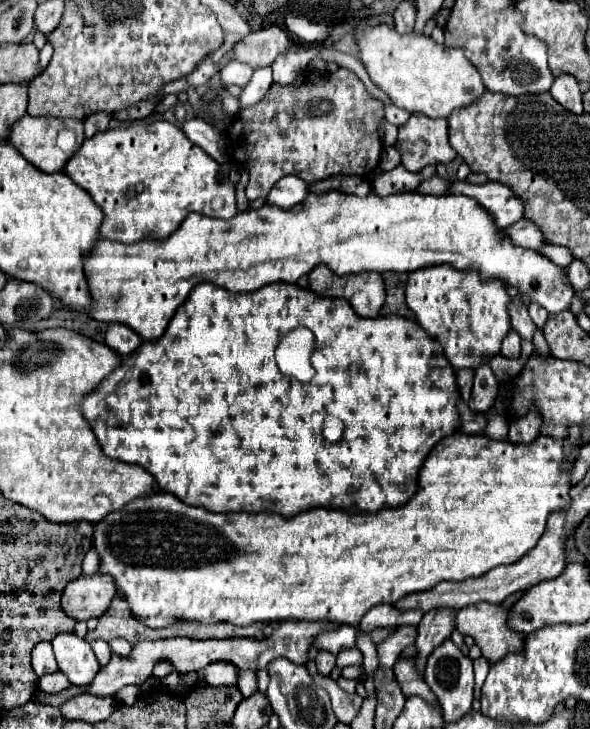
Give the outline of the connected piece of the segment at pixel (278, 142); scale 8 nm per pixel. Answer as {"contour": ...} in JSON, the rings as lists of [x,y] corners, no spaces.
{"contour":[[[339,68],[335,72],[325,72],[321,76],[303,72],[289,86],[273,84],[265,98],[255,106],[239,112],[235,116],[235,122],[227,130],[229,152],[233,160],[237,160],[249,170],[249,184],[245,188],[247,198],[265,198],[273,184],[287,174],[299,176],[307,184],[335,174],[369,174],[381,160],[383,142],[379,138],[379,124],[383,118],[383,102],[373,98],[365,90],[363,82],[349,68]]]}

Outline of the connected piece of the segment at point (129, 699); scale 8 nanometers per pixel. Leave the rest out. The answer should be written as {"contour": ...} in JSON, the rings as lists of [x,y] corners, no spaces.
{"contour":[[[125,686],[117,692],[117,700],[125,706],[133,706],[137,702],[137,696],[139,696],[139,686]]]}

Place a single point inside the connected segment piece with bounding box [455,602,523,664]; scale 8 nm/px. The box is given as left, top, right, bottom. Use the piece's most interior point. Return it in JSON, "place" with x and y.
{"place":[486,623]}

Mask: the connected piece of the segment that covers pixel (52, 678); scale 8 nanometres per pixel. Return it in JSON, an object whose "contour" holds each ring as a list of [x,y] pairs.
{"contour":[[[61,672],[39,678],[39,690],[43,690],[43,692],[51,692],[53,694],[53,692],[61,692],[61,690],[65,690],[69,686],[71,686],[71,682]]]}

